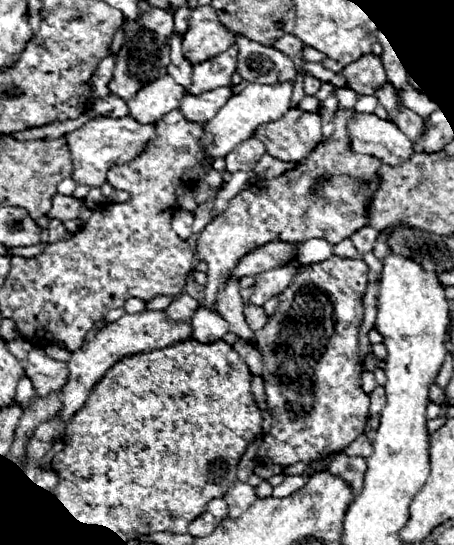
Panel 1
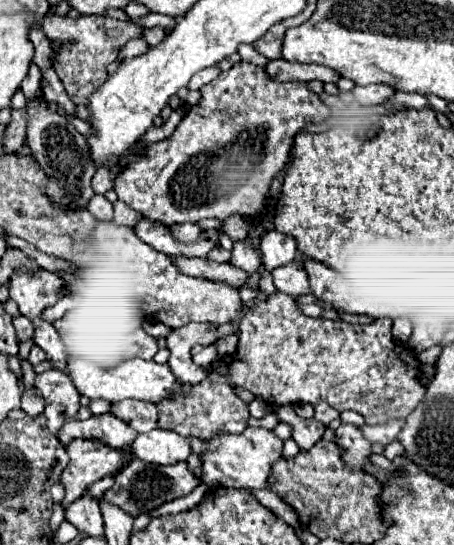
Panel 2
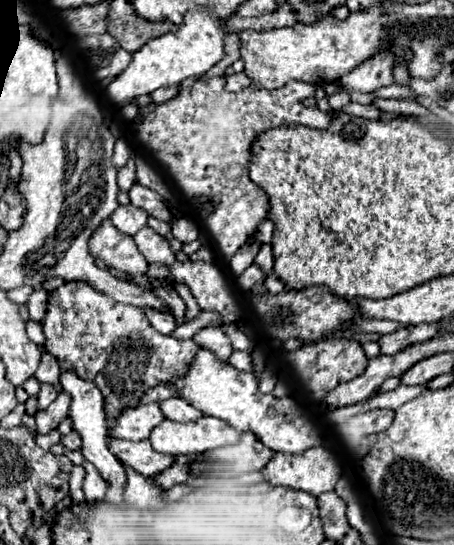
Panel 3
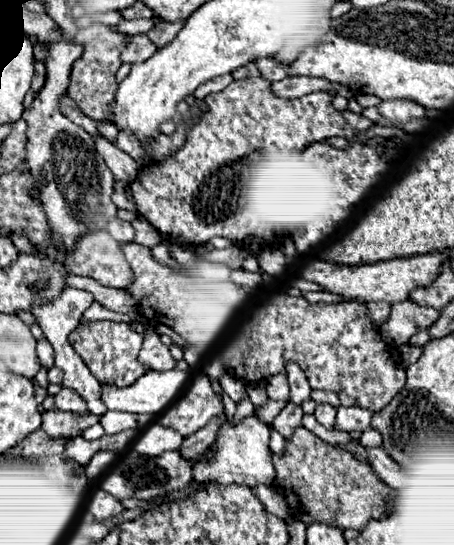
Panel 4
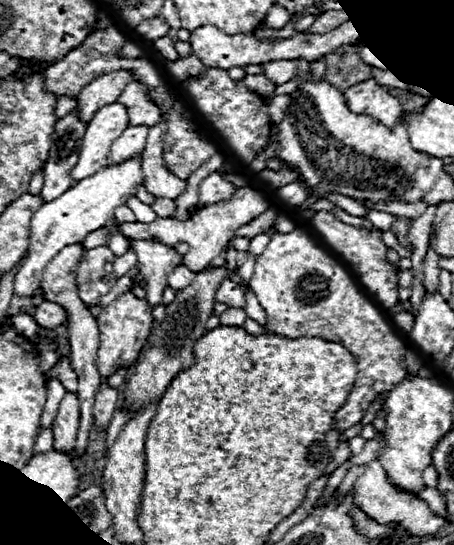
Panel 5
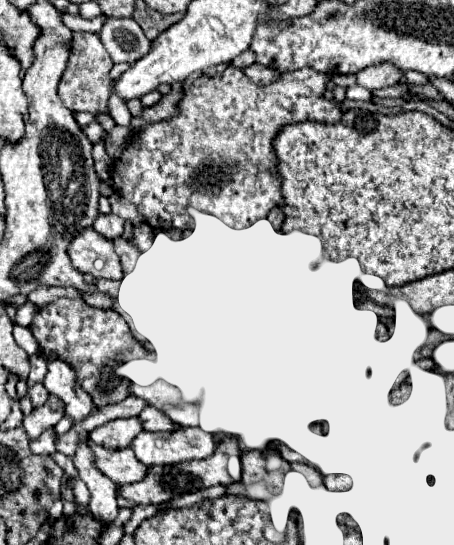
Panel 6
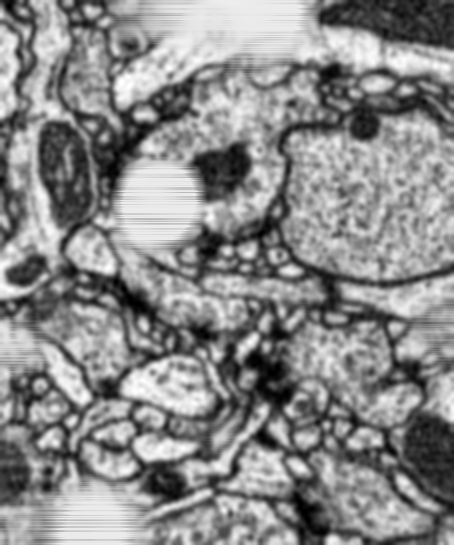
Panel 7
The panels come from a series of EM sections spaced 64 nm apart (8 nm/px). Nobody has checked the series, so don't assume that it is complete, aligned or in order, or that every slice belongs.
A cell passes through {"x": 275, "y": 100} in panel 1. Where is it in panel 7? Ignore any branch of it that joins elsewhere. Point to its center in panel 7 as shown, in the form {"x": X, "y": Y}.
{"x": 176, "y": 382}

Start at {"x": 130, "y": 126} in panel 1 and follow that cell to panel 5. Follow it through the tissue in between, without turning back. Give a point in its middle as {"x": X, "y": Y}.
{"x": 10, "y": 234}

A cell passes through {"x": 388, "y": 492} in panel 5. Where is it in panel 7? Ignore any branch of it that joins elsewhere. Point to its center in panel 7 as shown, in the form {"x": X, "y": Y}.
{"x": 373, "y": 84}

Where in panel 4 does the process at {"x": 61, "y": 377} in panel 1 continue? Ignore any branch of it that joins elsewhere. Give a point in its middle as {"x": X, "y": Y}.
{"x": 408, "y": 317}

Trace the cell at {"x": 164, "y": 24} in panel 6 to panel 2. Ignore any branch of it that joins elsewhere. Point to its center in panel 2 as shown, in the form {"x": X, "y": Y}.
{"x": 155, "y": 36}

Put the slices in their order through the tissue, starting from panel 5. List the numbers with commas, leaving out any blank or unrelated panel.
5, 3, 6, 7, 4, 2, 1

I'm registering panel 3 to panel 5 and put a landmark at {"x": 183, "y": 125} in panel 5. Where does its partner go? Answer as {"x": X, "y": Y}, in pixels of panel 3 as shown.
{"x": 152, "y": 374}

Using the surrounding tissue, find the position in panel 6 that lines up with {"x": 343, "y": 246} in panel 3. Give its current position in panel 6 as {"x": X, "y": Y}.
{"x": 360, "y": 234}

